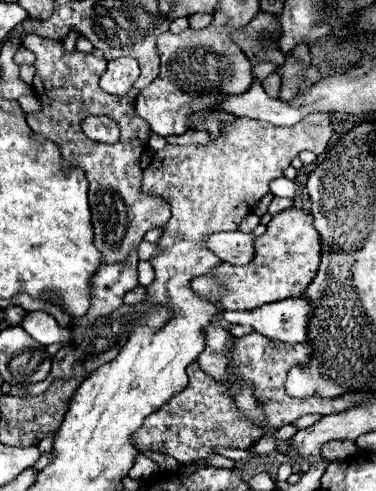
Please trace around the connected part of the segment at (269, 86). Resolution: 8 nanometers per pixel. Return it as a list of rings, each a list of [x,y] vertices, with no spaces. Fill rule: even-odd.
[[[270,74],[270,76],[266,78],[266,82],[262,82],[262,88],[266,90],[268,96],[278,98],[278,90],[280,90],[280,76],[278,76],[278,74]]]

